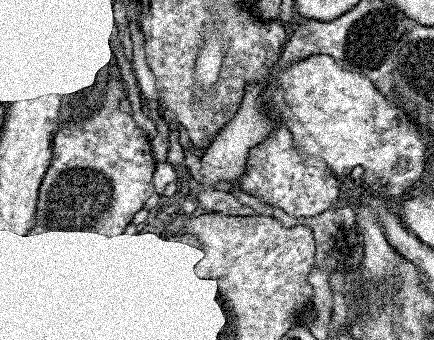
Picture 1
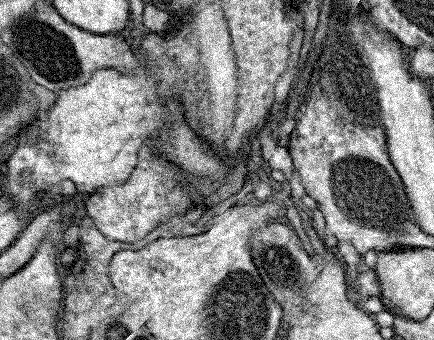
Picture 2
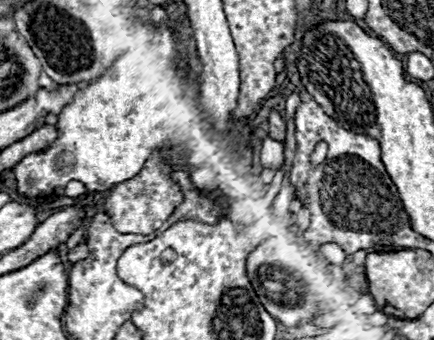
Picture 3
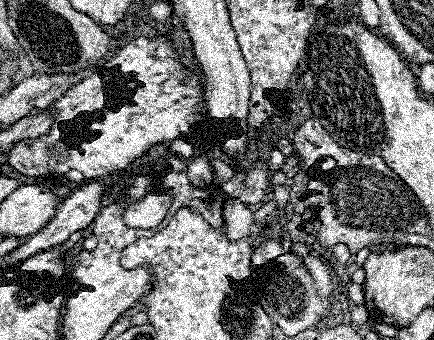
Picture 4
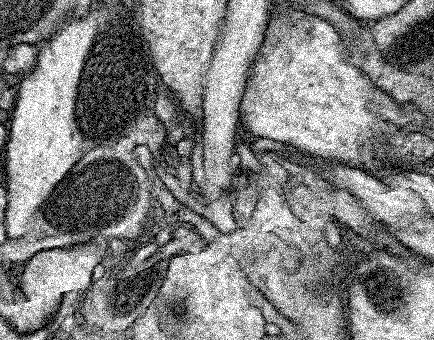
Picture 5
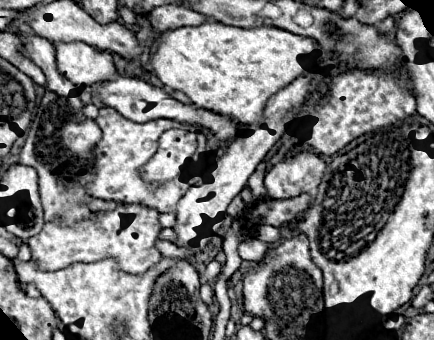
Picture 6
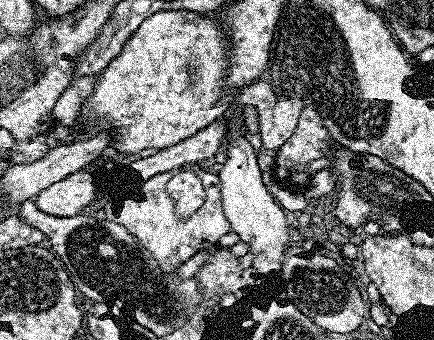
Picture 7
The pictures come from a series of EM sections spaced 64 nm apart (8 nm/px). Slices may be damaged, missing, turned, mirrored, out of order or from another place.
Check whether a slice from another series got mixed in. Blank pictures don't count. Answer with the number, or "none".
none

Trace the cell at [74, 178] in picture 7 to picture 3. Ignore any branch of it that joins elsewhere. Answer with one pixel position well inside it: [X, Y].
[11, 227]

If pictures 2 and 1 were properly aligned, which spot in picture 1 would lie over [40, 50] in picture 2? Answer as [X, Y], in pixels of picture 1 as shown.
[379, 37]

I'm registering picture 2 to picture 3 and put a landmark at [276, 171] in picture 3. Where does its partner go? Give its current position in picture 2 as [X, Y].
[285, 171]

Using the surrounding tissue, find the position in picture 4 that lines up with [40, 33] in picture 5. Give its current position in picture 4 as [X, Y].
[415, 51]

